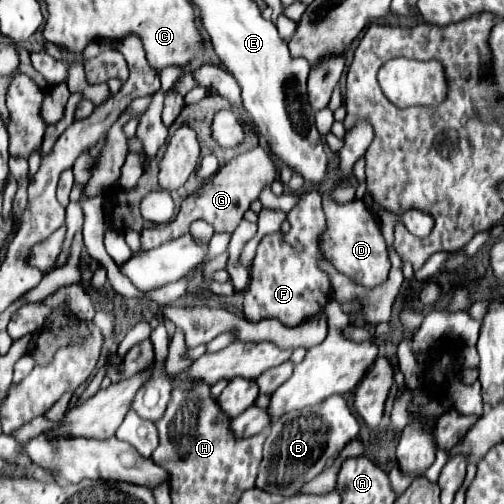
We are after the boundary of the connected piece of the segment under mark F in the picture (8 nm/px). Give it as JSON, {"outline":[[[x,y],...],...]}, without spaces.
{"outline":[[[314,189],[312,195],[308,195],[308,209],[294,207],[294,213],[298,215],[292,215],[292,227],[288,233],[278,231],[264,235],[258,243],[250,269],[250,291],[244,299],[244,315],[250,321],[278,319],[284,325],[298,325],[306,317],[322,313],[330,301],[330,277],[318,267],[320,261],[326,259],[320,247],[320,233],[326,229],[320,193]]]}

